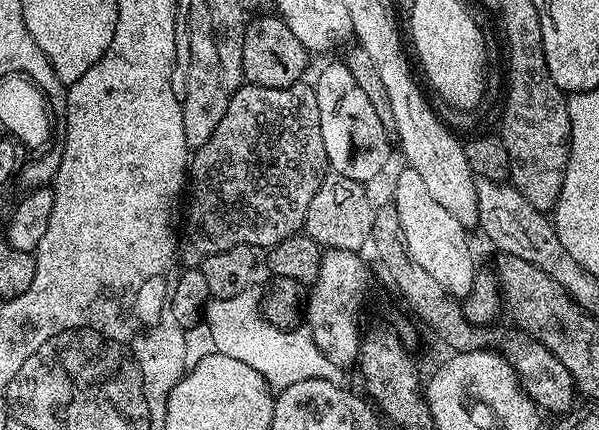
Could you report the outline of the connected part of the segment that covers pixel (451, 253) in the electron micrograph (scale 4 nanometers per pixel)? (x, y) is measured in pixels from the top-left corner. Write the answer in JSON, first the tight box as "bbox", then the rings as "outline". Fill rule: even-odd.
{"bbox":[391,167,477,298],"outline":[[[404,167],[400,172],[393,190],[391,200],[399,222],[403,227],[404,240],[407,242],[409,256],[418,262],[447,295],[464,298],[471,294],[471,286],[475,283],[477,263],[473,258],[467,230],[457,218],[450,213],[428,192],[424,179],[414,168]]]}

